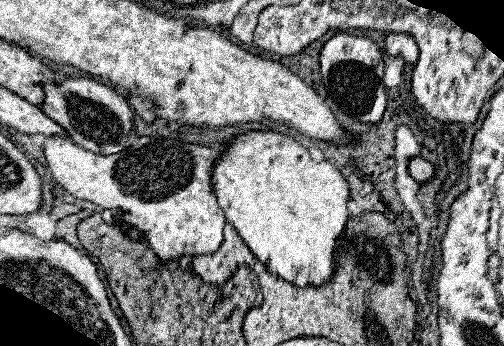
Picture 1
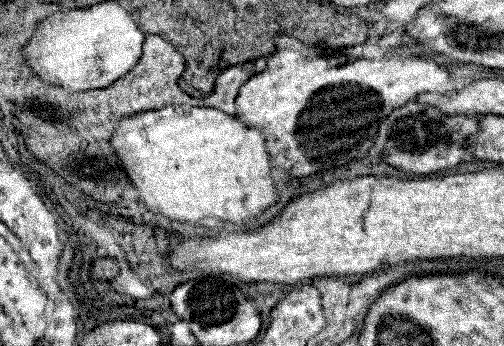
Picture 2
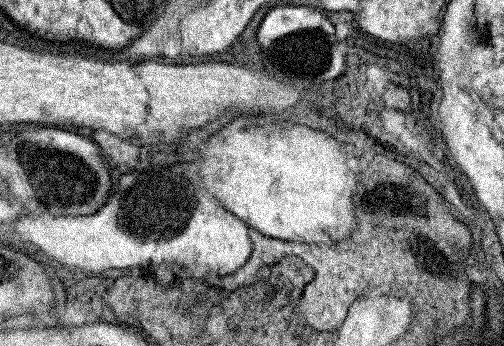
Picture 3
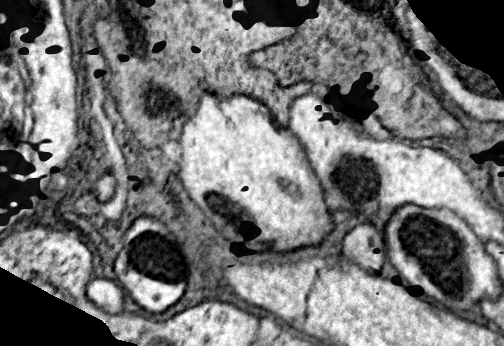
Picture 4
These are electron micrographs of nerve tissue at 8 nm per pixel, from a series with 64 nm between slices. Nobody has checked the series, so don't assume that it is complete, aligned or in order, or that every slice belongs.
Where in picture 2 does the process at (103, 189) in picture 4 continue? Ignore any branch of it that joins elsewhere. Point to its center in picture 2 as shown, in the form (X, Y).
(104, 270)

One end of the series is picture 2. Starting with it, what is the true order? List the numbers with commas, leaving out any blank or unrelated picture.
2, 1, 3, 4

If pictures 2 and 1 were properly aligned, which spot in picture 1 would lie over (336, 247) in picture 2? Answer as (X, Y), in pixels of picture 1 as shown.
(223, 70)

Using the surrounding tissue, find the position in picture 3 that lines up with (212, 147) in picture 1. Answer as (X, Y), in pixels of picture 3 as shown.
(206, 160)

